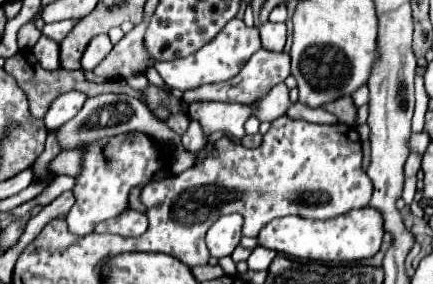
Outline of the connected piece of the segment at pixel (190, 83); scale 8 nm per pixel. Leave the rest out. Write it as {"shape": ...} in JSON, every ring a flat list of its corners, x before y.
{"shape":[[231,19,219,35,215,35,209,43,205,43,199,51,187,55,187,57,175,57,171,61,157,61,153,67,157,73,163,77,163,81,169,87,177,89,193,89,203,83,223,83,235,77,241,67,249,61,249,57,261,49,261,39,259,39,259,29,257,27,247,27,243,19]]}

